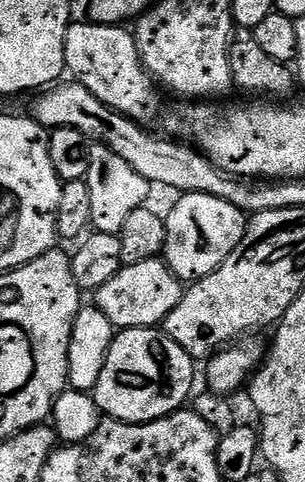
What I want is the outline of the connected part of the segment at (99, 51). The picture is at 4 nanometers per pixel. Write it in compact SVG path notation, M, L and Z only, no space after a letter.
M70 24L65 40L65 67L70 74L73 72L72 80L76 84L87 87L91 91L91 95L95 95L105 106L114 109L116 113L122 113L123 116L142 123L155 120L161 113L162 94L144 65L141 64L136 36L130 30L128 33L128 28L120 25L84 24Z

